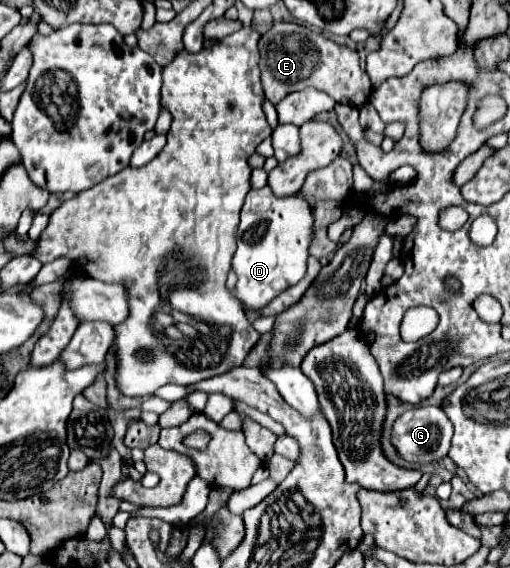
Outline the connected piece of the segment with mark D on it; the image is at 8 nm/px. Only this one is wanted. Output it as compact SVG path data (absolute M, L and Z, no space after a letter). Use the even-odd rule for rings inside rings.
M269 186L251 190L245 198L243 210L241 210L241 224L237 234L237 252L233 256L233 270L239 276L239 282L233 290L233 294L251 310L257 310L259 306L265 306L265 302L273 300L283 290L297 284L307 270L307 258L309 258L309 246L313 240L313 226L315 216L311 214L311 204L301 198L301 194L291 196L275 196Z

